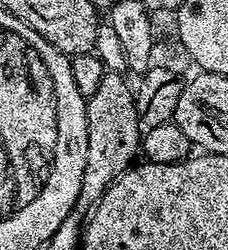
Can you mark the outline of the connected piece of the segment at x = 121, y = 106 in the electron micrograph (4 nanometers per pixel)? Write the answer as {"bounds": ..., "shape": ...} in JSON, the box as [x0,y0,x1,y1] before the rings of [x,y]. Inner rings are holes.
{"bounds":[77,72,143,210],"shape":[[[106,72],[99,87],[95,87],[95,95],[87,99],[87,159],[83,167],[83,183],[77,196],[78,210],[92,210],[107,192],[110,183],[130,168],[138,156],[143,126],[136,115],[134,90],[123,78],[121,73]]]}

